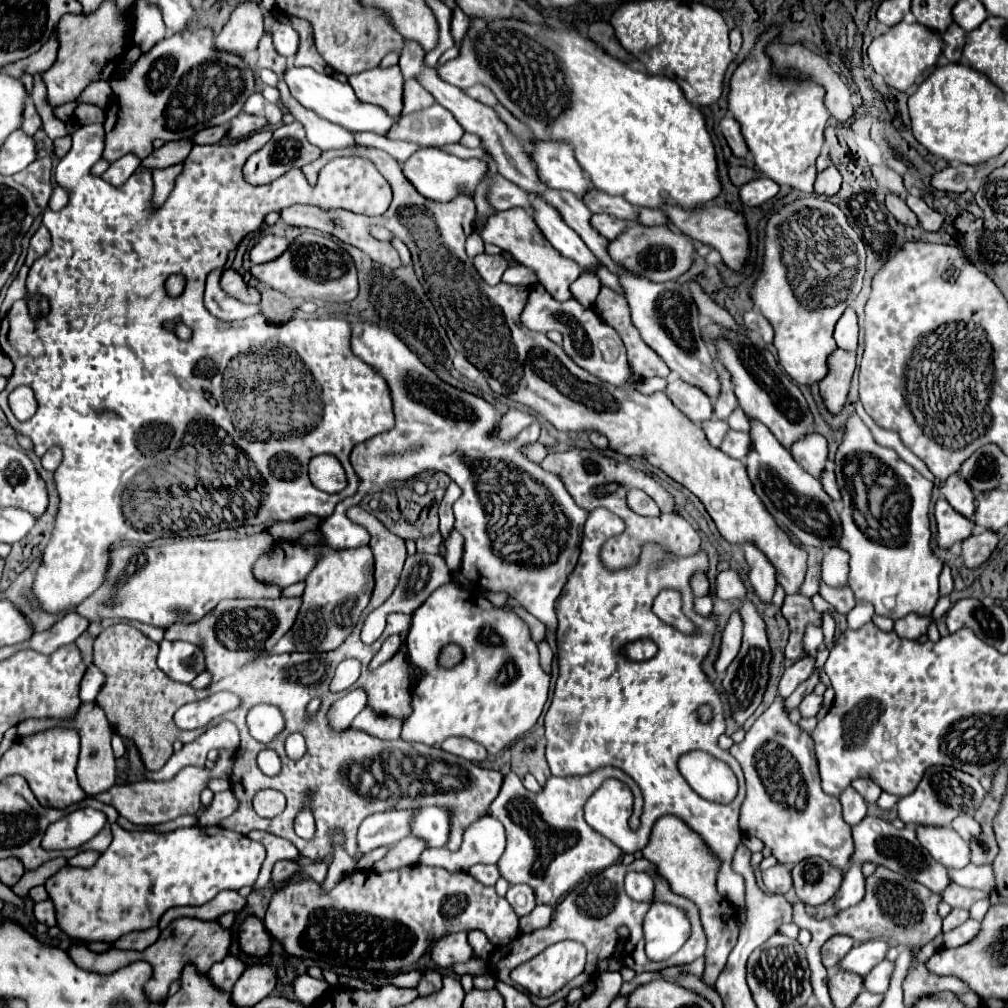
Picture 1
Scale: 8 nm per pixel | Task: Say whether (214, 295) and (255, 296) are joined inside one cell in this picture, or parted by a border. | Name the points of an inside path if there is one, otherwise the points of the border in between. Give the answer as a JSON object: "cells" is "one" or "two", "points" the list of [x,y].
{"cells":"two","points":[[225,268],[221,277],[221,289],[231,297],[241,301],[241,303],[260,305]]}

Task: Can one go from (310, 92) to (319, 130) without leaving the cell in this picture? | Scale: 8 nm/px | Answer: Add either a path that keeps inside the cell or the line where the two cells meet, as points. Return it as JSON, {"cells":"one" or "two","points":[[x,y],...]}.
{"cells":"two","points":[[285,82],[294,100],[298,101],[298,104],[301,104],[305,109],[314,111],[319,117],[347,129]]}

